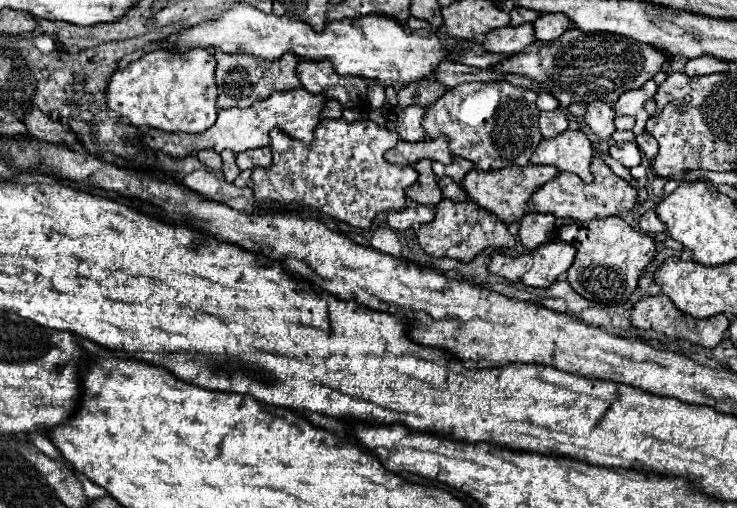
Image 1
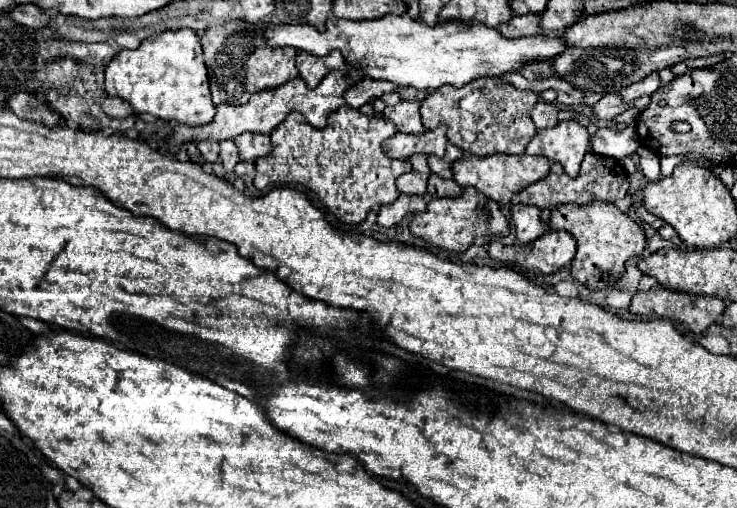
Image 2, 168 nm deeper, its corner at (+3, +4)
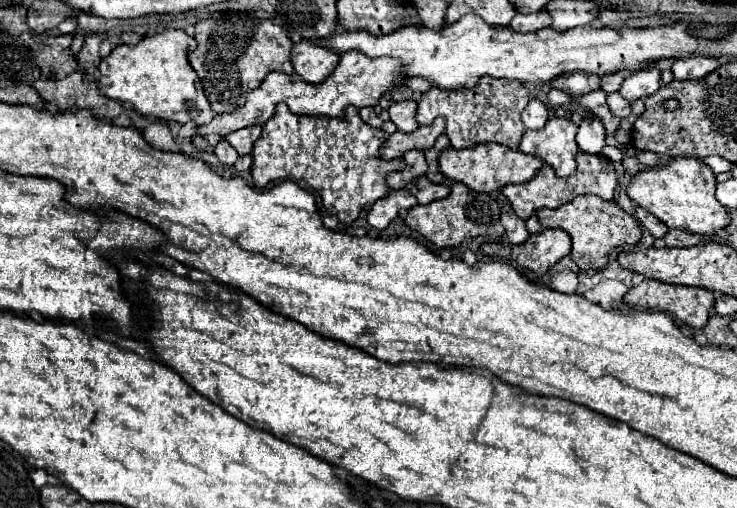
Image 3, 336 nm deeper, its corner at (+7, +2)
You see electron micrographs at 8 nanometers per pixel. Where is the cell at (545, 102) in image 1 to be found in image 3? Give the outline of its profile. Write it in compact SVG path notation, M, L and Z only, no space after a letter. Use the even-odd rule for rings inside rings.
M552 89L552 91L548 93L548 103L550 103L550 105L554 105L554 107L568 105L568 103L570 103L570 99L572 99L572 97L570 97L568 93L560 91L560 89L558 89L558 91L554 91L554 89Z

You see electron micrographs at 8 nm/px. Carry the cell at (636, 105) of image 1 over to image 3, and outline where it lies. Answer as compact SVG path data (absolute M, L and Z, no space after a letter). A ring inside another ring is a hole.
M648 67L648 69L640 69L640 71L628 75L618 93L626 101L632 103L636 99L644 99L644 97L652 95L658 89L660 89L660 71L656 67Z

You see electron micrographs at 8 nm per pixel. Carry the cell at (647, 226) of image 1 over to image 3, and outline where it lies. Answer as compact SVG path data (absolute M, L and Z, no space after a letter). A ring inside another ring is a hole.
M636 207L636 219L638 219L638 221L656 237L656 239L664 237L666 231L668 231L668 227L666 227L662 221L658 221L652 213L648 213L648 211L642 209L642 207Z

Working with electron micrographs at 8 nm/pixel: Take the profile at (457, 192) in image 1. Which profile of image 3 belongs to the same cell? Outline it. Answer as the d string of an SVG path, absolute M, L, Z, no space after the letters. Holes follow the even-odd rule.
M420 177L420 179L416 179L416 183L408 185L408 191L418 199L420 205L428 205L432 201L448 197L450 185L448 183L432 183L432 181L428 181L428 177Z

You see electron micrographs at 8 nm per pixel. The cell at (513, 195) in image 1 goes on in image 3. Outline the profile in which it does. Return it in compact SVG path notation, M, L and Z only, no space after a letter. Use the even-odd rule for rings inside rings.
M484 143L480 147L476 145L472 149L460 149L460 151L450 147L440 155L438 161L440 161L440 171L444 173L446 179L450 179L452 183L456 181L464 183L476 193L494 193L494 191L502 191L502 187L506 187L508 183L526 183L542 167L542 161L538 157L512 151L498 143Z

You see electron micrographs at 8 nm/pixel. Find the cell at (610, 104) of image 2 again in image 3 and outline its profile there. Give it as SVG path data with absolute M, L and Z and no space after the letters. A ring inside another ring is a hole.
M620 93L608 95L608 107L616 117L628 117L630 115L630 103L624 97L620 97Z

